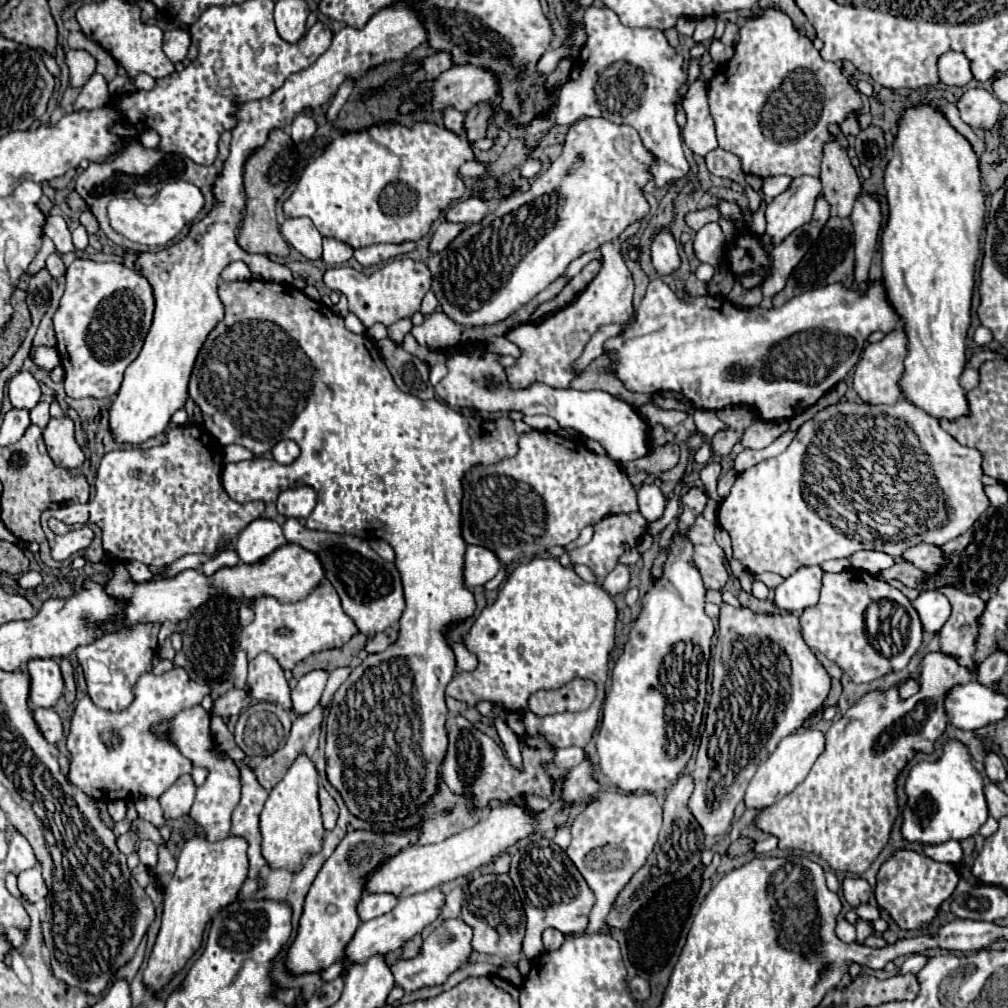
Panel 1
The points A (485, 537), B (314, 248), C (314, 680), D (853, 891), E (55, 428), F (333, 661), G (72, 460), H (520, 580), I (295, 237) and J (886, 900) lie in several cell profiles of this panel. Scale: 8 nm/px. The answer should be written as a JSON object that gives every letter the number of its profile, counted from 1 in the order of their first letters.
{"A":1,"B":2,"C":3,"D":4,"E":5,"F":6,"G":5,"H":7,"I":2,"J":8}

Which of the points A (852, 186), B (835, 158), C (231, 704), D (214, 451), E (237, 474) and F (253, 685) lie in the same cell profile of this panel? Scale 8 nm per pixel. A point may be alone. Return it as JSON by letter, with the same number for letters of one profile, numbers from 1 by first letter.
{"A":1,"B":1,"C":2,"D":3,"E":4,"F":5}

